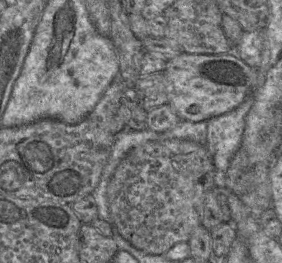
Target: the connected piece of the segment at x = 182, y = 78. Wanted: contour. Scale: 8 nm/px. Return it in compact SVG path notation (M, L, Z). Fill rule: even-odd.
M235 52L226 54L181 53L168 60L163 72L166 80L168 103L180 120L208 121L228 113L240 105L257 87L257 69L239 59Z

